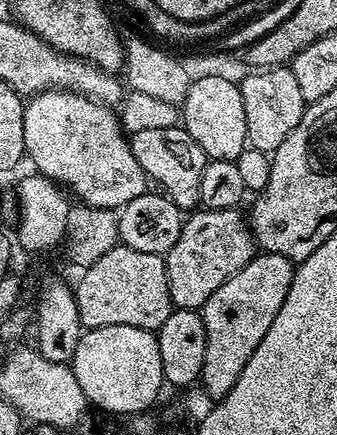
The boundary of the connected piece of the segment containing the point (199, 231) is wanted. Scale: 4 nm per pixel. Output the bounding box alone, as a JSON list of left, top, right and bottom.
[166,208,258,309]

